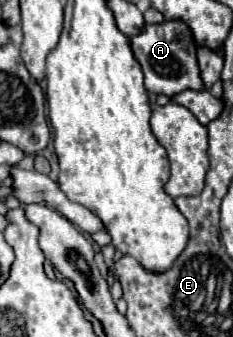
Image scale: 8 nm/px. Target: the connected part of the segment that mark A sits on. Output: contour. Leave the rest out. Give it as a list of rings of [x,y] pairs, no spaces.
[[[165,20],[161,24],[145,26],[139,36],[131,36],[131,50],[145,74],[145,88],[153,94],[167,94],[169,98],[183,90],[203,90],[197,66],[197,46],[191,30],[181,20]]]

